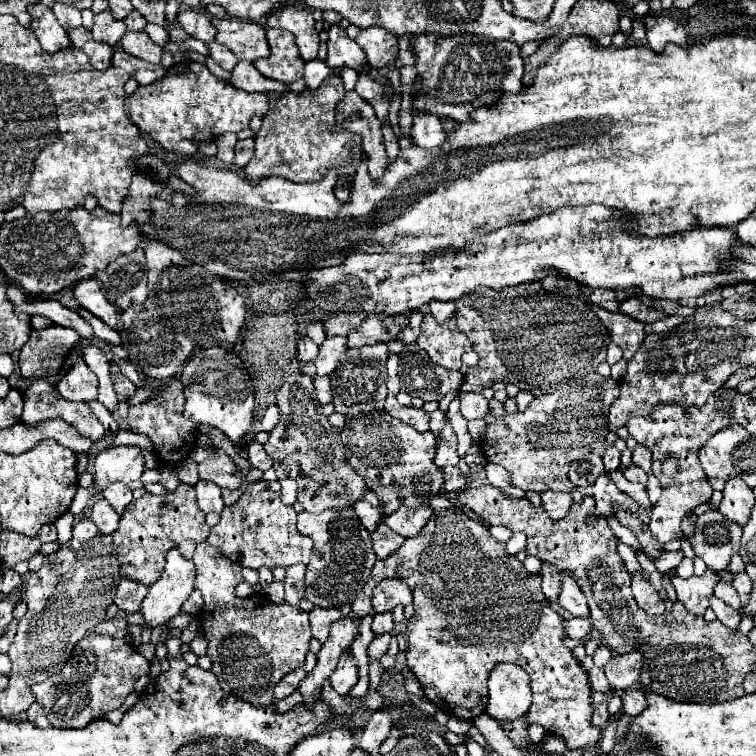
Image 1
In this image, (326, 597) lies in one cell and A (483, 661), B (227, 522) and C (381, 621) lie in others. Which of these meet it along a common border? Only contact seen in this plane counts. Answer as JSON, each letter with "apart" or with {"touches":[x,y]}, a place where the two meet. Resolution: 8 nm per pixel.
{"A":{"touches":[363,585]},"B":{"touches":[307,536]},"C":"apart"}

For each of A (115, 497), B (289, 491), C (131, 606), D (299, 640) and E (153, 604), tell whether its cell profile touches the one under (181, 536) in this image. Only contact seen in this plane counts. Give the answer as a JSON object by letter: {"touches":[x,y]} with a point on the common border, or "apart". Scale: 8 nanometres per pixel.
{"A":{"touches":[127,506]},"B":"apart","C":{"touches":[136,580]},"D":{"touches":[195,549]},"E":{"touches":[165,562]}}

